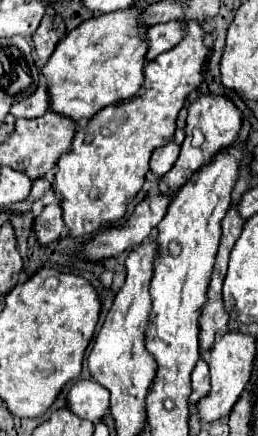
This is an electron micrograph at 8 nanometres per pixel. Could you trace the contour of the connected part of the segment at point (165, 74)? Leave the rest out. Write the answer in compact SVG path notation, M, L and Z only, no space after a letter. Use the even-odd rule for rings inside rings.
M184 20L184 38L172 50L160 54L144 66L142 92L120 104L106 106L86 124L82 124L72 140L68 154L60 156L54 180L54 192L60 200L48 204L38 218L34 218L38 242L50 244L62 234L64 222L70 234L94 234L108 224L120 222L126 206L134 200L150 170L150 154L154 148L168 144L174 138L176 118L188 94L204 80L204 66L212 48L204 44L204 30L196 20Z

